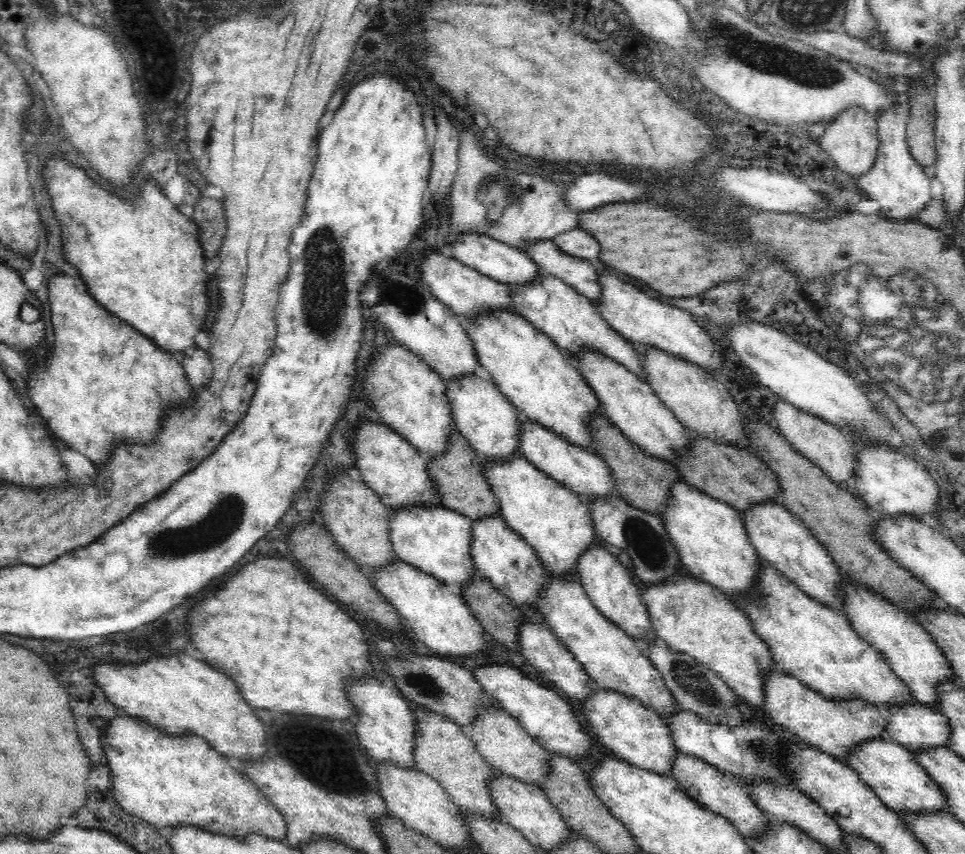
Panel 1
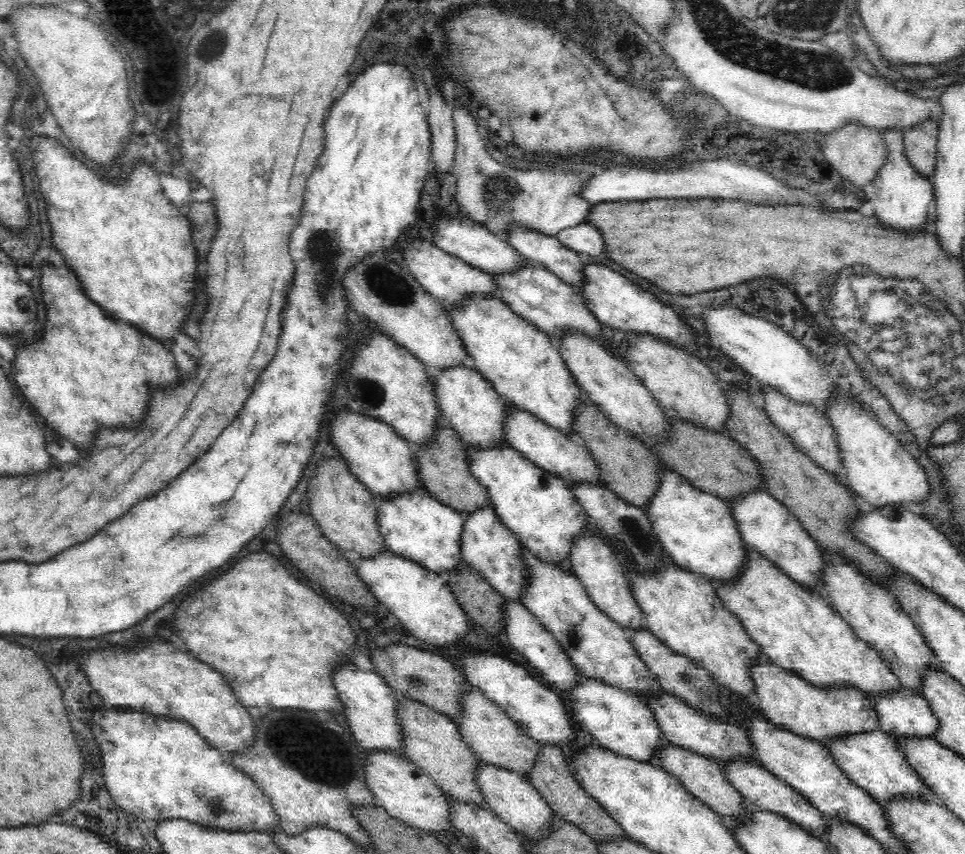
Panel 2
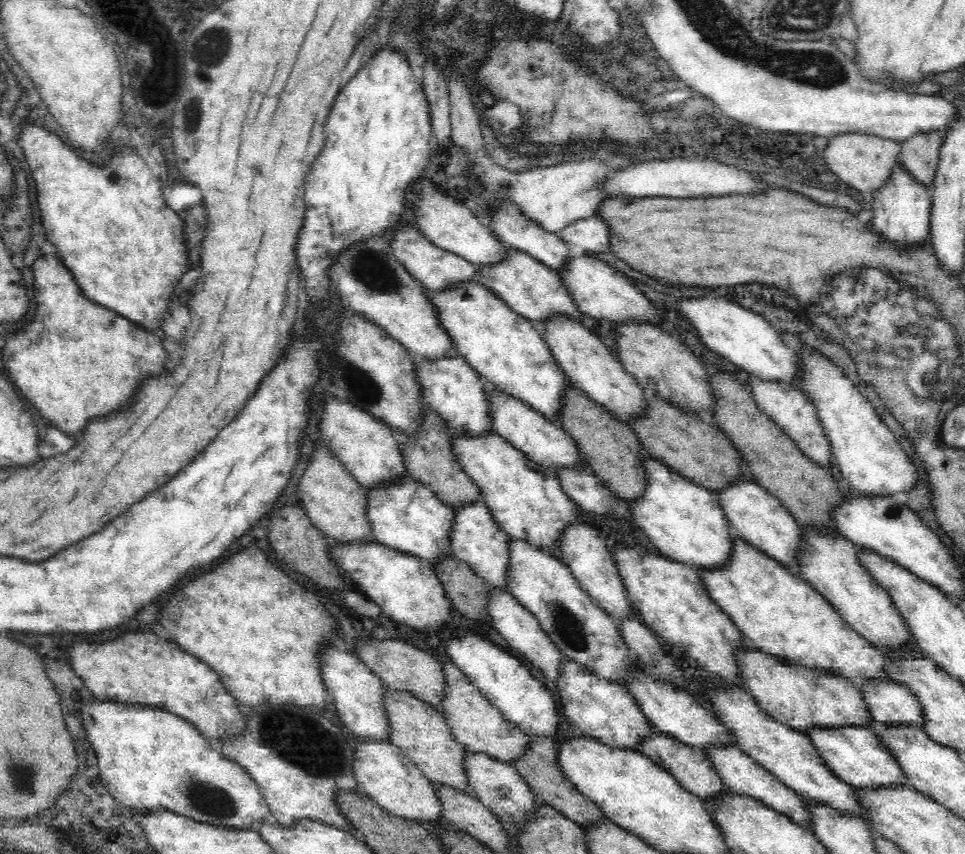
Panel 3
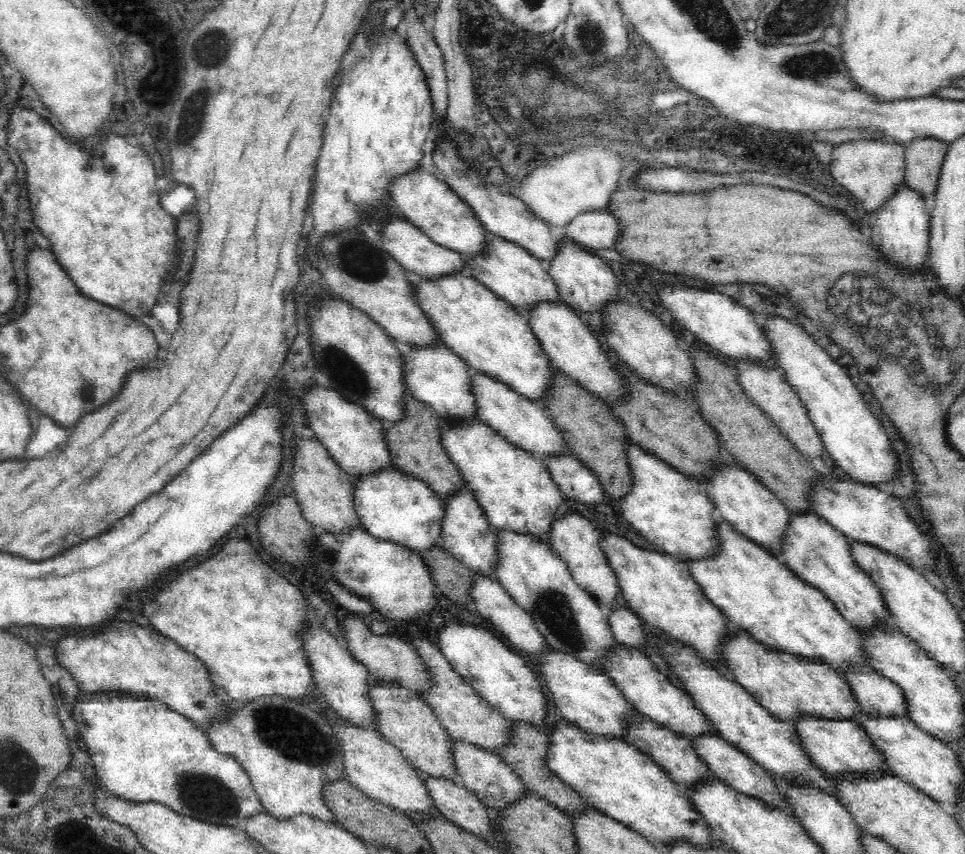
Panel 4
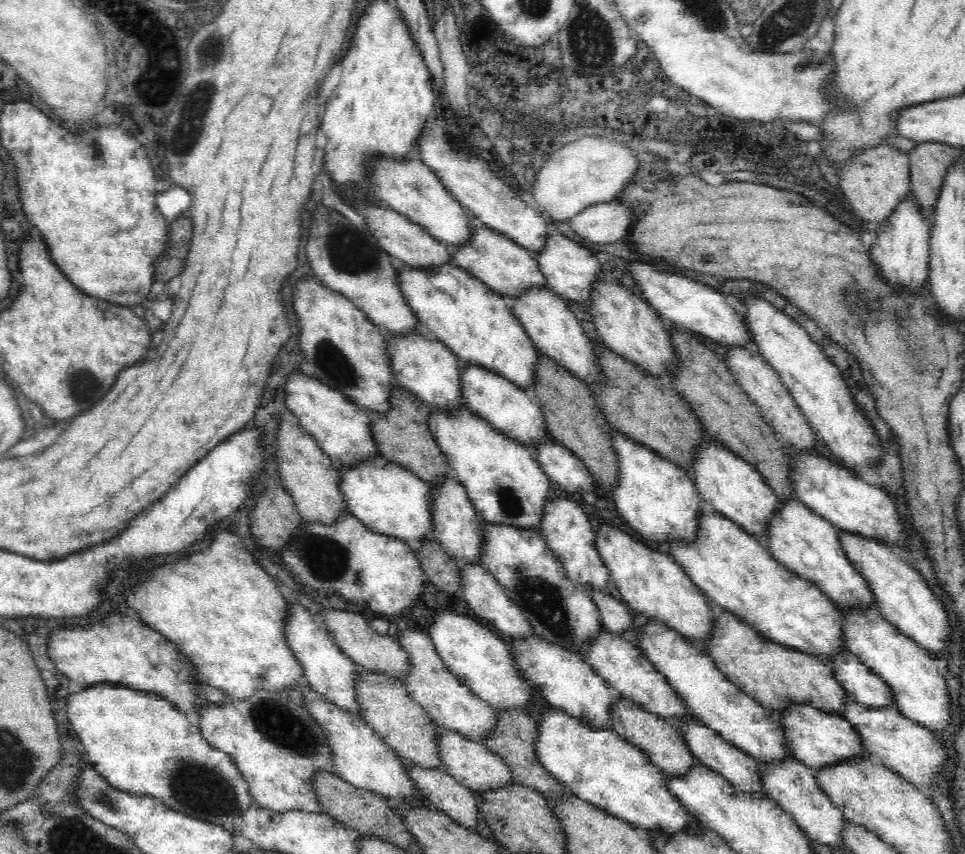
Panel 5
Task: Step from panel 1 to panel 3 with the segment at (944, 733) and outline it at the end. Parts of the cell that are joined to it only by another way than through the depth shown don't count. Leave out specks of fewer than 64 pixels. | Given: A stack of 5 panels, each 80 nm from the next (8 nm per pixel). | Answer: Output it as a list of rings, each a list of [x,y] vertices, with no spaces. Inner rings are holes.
[[[887,680],[860,681],[858,685],[872,720],[923,730],[925,719],[922,706],[905,685]]]

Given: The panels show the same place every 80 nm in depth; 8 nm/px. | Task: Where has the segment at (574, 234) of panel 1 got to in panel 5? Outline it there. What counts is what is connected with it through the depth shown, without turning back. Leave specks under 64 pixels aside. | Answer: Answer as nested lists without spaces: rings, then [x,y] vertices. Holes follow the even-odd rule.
[[[614,201],[608,203],[600,203],[590,205],[588,208],[582,209],[576,216],[569,220],[570,229],[576,235],[592,244],[612,244],[614,240],[624,240],[626,230],[630,230],[630,208]]]

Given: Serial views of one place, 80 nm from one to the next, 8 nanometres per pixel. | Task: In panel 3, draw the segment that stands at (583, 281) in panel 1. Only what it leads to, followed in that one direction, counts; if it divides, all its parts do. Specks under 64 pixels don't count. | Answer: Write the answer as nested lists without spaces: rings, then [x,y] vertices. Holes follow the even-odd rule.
[[[514,203],[498,208],[494,212],[494,220],[490,224],[492,224],[494,232],[498,234],[498,238],[500,238],[500,242],[504,246],[534,257],[538,262],[545,264],[548,268],[558,272],[558,274],[561,274],[563,268],[569,263],[570,249],[566,247],[567,244],[556,235],[543,230],[533,220],[526,219],[526,216],[522,215],[522,212],[518,209],[518,205],[514,205]]]

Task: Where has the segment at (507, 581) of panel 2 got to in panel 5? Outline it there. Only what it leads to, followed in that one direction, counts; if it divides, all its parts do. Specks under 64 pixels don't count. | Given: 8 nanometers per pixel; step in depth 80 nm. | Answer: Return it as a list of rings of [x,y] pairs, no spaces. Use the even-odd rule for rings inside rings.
[[[446,476],[438,487],[431,487],[433,499],[433,532],[432,537],[436,539],[443,549],[458,562],[474,563],[482,565],[482,548],[485,543],[485,536],[481,524],[483,521],[477,514],[474,505],[470,502],[465,488],[453,476]]]

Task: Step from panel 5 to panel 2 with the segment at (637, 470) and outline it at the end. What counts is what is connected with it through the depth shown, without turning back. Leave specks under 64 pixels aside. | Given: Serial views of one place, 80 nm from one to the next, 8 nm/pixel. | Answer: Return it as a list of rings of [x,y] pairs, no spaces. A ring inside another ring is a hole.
[[[666,467],[659,469],[659,487],[643,509],[647,513],[647,518],[651,520],[651,528],[656,538],[662,543],[665,552],[671,556],[672,563],[682,569],[706,576],[712,582],[726,582],[734,580],[743,568],[748,548],[738,532],[729,505],[722,499],[687,483],[678,473]]]

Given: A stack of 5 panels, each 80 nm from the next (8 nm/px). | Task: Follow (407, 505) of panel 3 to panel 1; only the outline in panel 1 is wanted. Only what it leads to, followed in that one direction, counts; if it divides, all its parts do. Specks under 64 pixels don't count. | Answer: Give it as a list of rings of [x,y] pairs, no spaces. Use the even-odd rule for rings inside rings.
[[[416,505],[392,512],[387,526],[391,546],[398,560],[406,561],[406,564],[436,577],[452,590],[464,590],[478,572],[470,551],[470,536],[474,536],[473,521],[462,513],[444,506]]]

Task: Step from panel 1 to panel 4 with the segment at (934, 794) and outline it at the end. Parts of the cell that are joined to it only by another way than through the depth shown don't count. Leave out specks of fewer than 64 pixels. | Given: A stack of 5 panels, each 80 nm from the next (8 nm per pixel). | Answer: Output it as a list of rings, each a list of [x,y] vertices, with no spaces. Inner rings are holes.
[[[807,714],[794,722],[794,725],[807,758],[826,773],[826,776],[838,778],[844,774],[887,774],[882,753],[871,742],[867,732],[855,721],[826,720]]]

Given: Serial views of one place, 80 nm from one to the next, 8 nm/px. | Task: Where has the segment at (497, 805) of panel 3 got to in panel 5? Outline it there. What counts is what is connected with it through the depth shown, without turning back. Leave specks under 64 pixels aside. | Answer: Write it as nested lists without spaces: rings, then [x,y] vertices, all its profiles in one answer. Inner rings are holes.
[[[436,726],[437,742],[439,743],[439,758],[443,763],[445,774],[452,776],[458,784],[469,788],[471,791],[489,791],[490,787],[500,787],[514,780],[512,772],[508,765],[493,752],[484,743],[476,743],[466,739],[466,736],[460,735],[450,729],[442,729]]]

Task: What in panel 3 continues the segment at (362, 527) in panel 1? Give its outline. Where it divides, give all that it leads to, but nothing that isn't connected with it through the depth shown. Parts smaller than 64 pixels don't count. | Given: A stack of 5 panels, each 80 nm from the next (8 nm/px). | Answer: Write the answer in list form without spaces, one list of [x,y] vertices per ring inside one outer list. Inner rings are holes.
[[[316,448],[316,452],[310,458],[310,464],[306,466],[306,472],[300,480],[300,498],[302,500],[299,504],[304,504],[305,513],[311,523],[324,534],[329,541],[337,543],[376,543],[376,538],[371,534],[371,524],[367,520],[366,510],[366,496],[368,491],[366,487],[362,486],[344,467],[339,460],[334,460],[328,456],[322,448]]]

